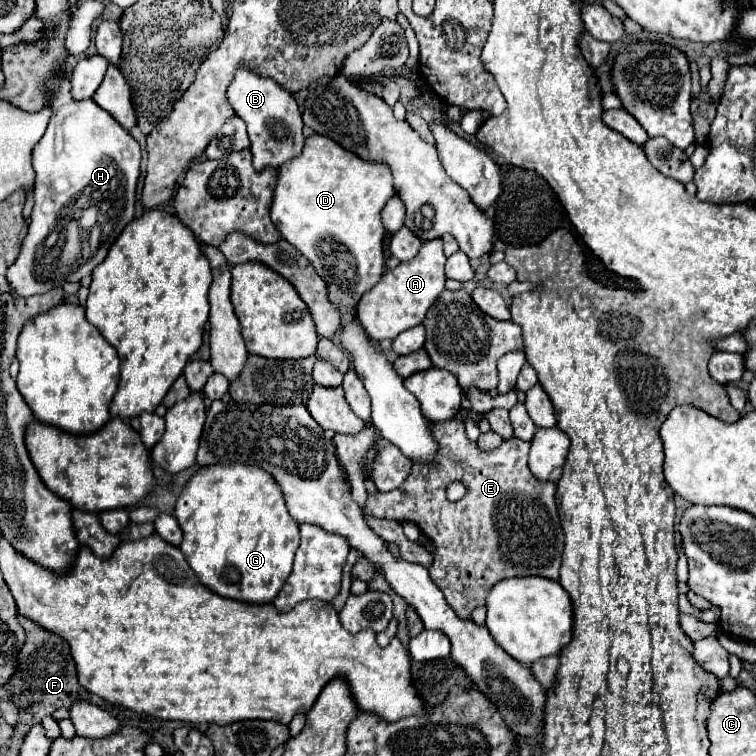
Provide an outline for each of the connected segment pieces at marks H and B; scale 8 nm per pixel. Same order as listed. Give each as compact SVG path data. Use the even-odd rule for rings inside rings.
M70 71L54 83L58 87L58 91L50 99L50 105L48 105L48 107L52 107L52 117L50 117L44 137L38 141L38 145L32 151L32 163L34 163L34 171L36 171L36 185L34 185L36 205L34 205L34 211L30 217L30 227L28 227L28 235L24 239L22 251L20 251L16 263L6 271L6 277L8 277L10 285L14 287L16 295L22 295L22 297L42 295L54 287L60 287L66 281L80 281L82 277L90 275L92 269L104 261L108 249L118 239L122 229L134 219L134 213L136 213L136 187L138 187L138 177L140 177L142 149L140 149L138 141L116 119L112 119L110 113L106 113L102 107L98 107L92 99L74 101L70 97L70 77L68 75L70 75ZM92 205L98 207L98 219L90 231L92 237L88 237L90 245L86 249L86 245L80 243L74 263L66 265L68 261L62 261L62 259L66 259L66 223L72 221L72 215L82 215L82 211Z
M240 69L228 87L228 101L236 115L248 125L250 151L254 155L254 169L264 171L266 167L278 169L290 159L296 159L304 147L302 135L302 115L294 97L284 91L276 81L258 77L248 69Z

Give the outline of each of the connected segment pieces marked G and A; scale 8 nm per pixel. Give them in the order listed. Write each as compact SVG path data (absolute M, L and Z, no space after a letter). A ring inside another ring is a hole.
M248 465L204 467L180 493L174 515L184 533L180 551L204 587L234 601L272 603L292 571L300 535L266 471Z
M438 237L432 241L424 241L416 259L412 259L410 263L400 263L392 271L386 271L382 279L376 283L376 287L372 287L368 293L362 295L362 299L358 301L358 319L372 341L376 343L384 339L392 341L402 331L412 329L424 321L430 305L446 289L444 263L446 255L442 239Z

